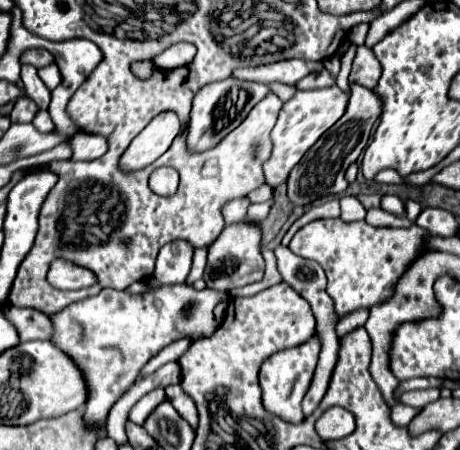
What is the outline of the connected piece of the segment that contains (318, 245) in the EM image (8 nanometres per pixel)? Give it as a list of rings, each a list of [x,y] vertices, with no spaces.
[[[340,218],[332,220],[314,220],[290,242],[290,250],[302,258],[312,258],[322,264],[328,278],[328,294],[334,300],[338,320],[346,314],[360,308],[374,308],[376,304],[392,298],[394,286],[400,280],[412,262],[416,252],[426,250],[426,240],[430,238],[418,226],[410,228],[374,228],[364,220],[360,222],[342,222]]]

